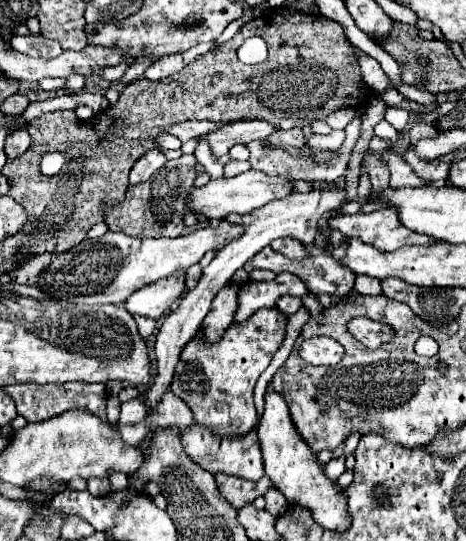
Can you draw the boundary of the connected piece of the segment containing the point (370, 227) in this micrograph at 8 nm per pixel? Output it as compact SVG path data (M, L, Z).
M384 208L376 212L360 214L338 214L328 220L332 230L342 232L348 238L360 238L364 244L374 244L378 250L398 250L406 244L430 244L436 242L430 236L406 230L398 222L398 212Z

